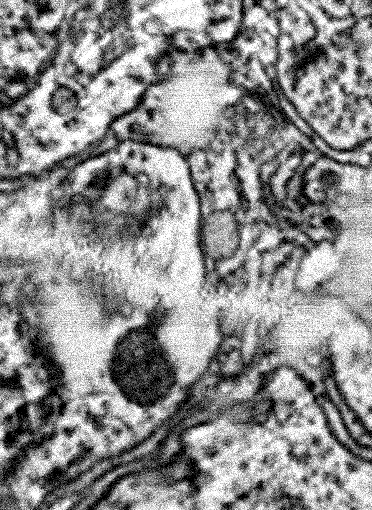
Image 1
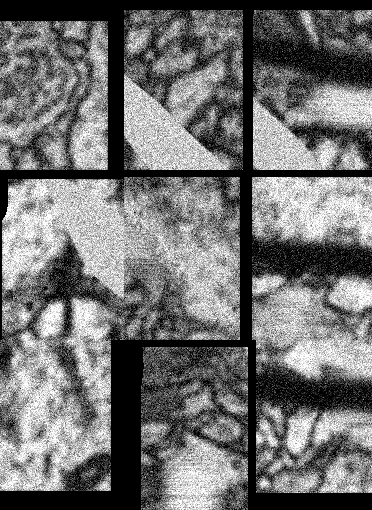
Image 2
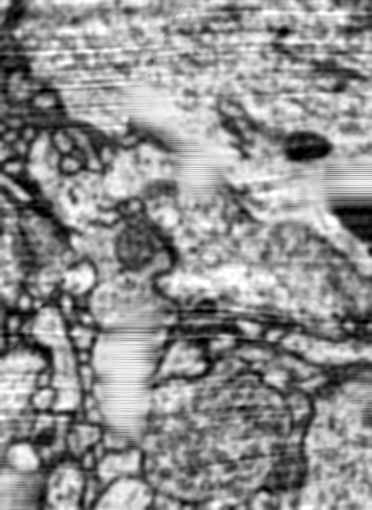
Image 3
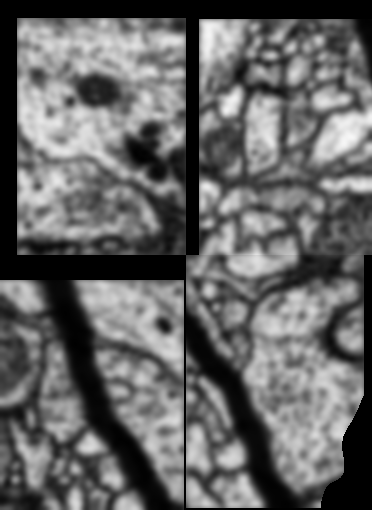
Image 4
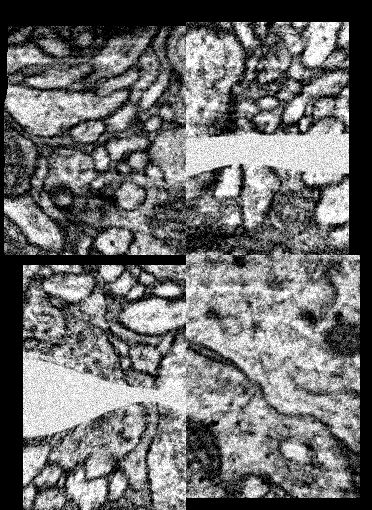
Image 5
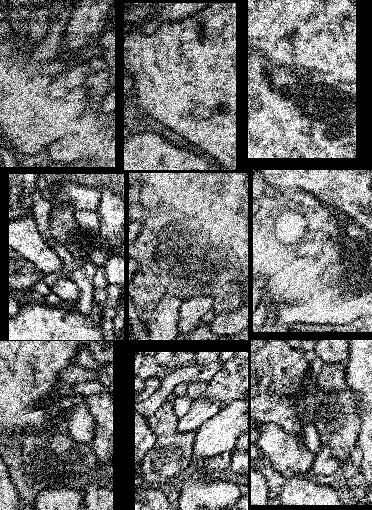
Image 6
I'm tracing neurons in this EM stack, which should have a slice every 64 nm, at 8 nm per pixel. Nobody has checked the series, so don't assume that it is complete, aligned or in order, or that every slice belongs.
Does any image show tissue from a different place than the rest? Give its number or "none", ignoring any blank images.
1

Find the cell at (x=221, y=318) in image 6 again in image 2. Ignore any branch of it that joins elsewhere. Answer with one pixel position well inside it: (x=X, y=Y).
(x=259, y=284)

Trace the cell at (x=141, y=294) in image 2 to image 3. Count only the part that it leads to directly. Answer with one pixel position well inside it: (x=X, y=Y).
(x=65, y=145)

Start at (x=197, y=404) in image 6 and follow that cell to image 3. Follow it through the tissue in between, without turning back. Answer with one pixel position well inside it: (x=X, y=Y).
(x=128, y=463)

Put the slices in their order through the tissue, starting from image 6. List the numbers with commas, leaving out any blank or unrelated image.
6, 5, 2, 4, 3

